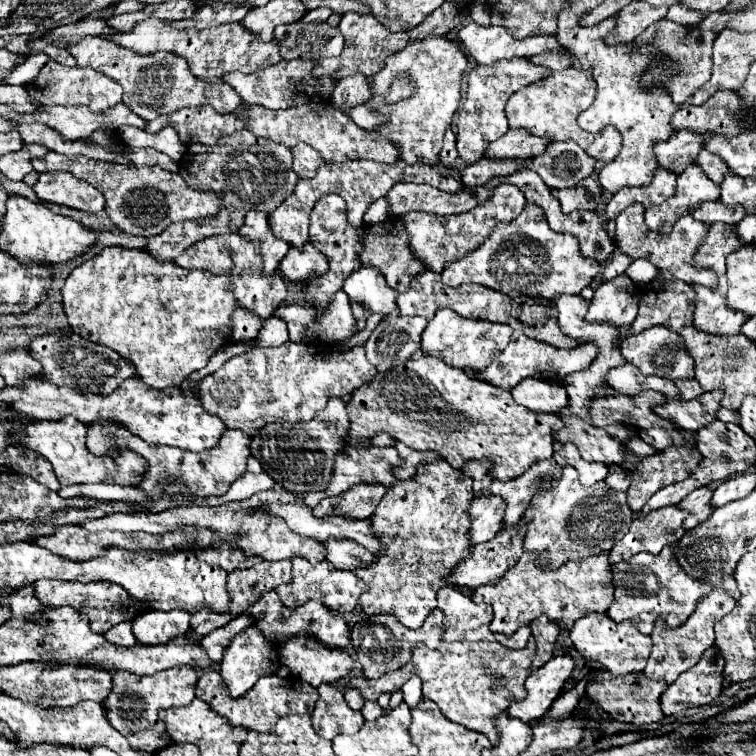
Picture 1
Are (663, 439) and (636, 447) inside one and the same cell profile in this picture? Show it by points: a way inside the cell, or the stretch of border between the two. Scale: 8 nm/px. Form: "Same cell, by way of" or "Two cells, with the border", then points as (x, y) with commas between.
Two cells, with the border (637, 434), (644, 440), (644, 442), (646, 442), (646, 444), (650, 444), (650, 446), (655, 446), (656, 448), (659, 448), (663, 451)

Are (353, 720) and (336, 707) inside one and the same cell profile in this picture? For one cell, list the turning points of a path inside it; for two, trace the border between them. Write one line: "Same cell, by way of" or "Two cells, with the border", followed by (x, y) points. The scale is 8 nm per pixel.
Same cell, by way of (349, 716)

